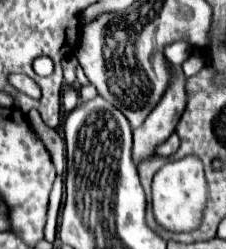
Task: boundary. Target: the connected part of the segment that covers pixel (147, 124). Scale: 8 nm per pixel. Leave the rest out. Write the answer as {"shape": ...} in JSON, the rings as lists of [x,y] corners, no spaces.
{"shape":[[[173,66],[171,82],[165,94],[161,96],[159,104],[151,110],[147,120],[139,128],[133,130],[133,160],[135,162],[153,156],[155,146],[165,142],[173,134],[187,106],[187,86],[185,84],[187,84],[187,78],[183,70],[179,66]]]}

